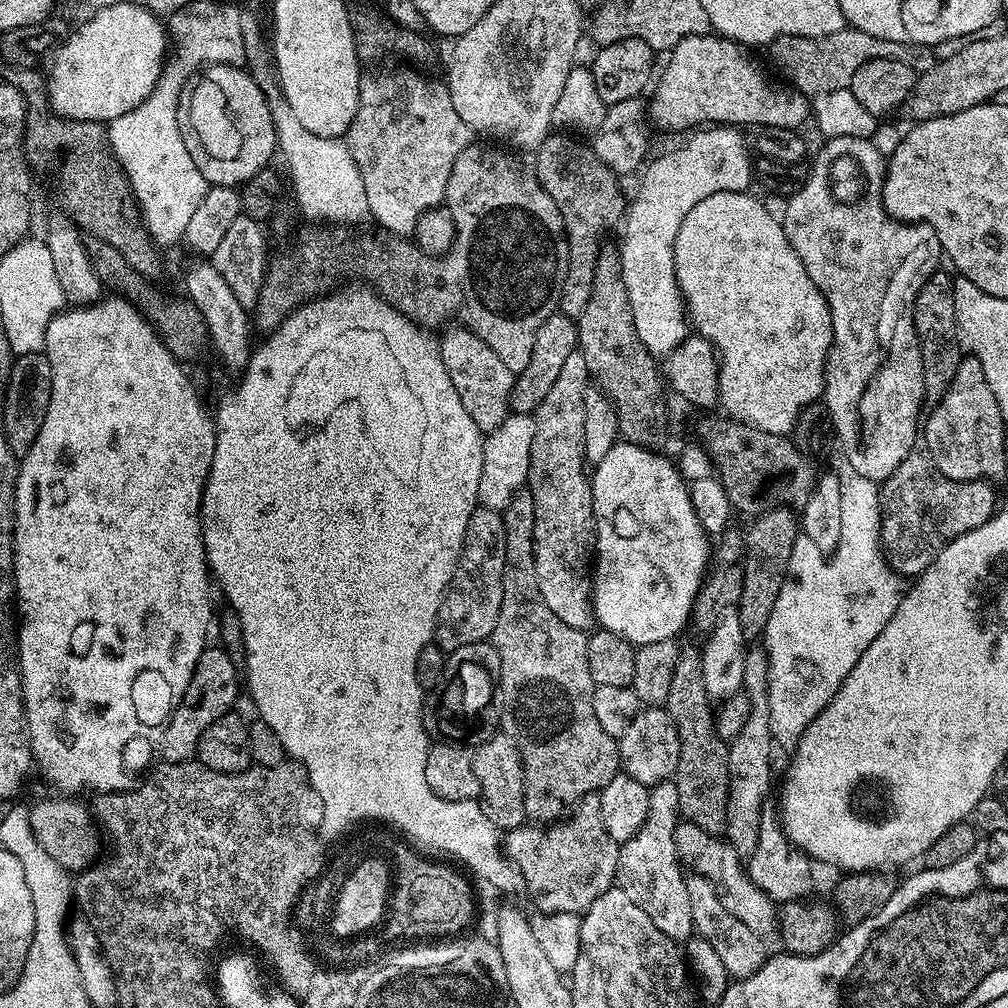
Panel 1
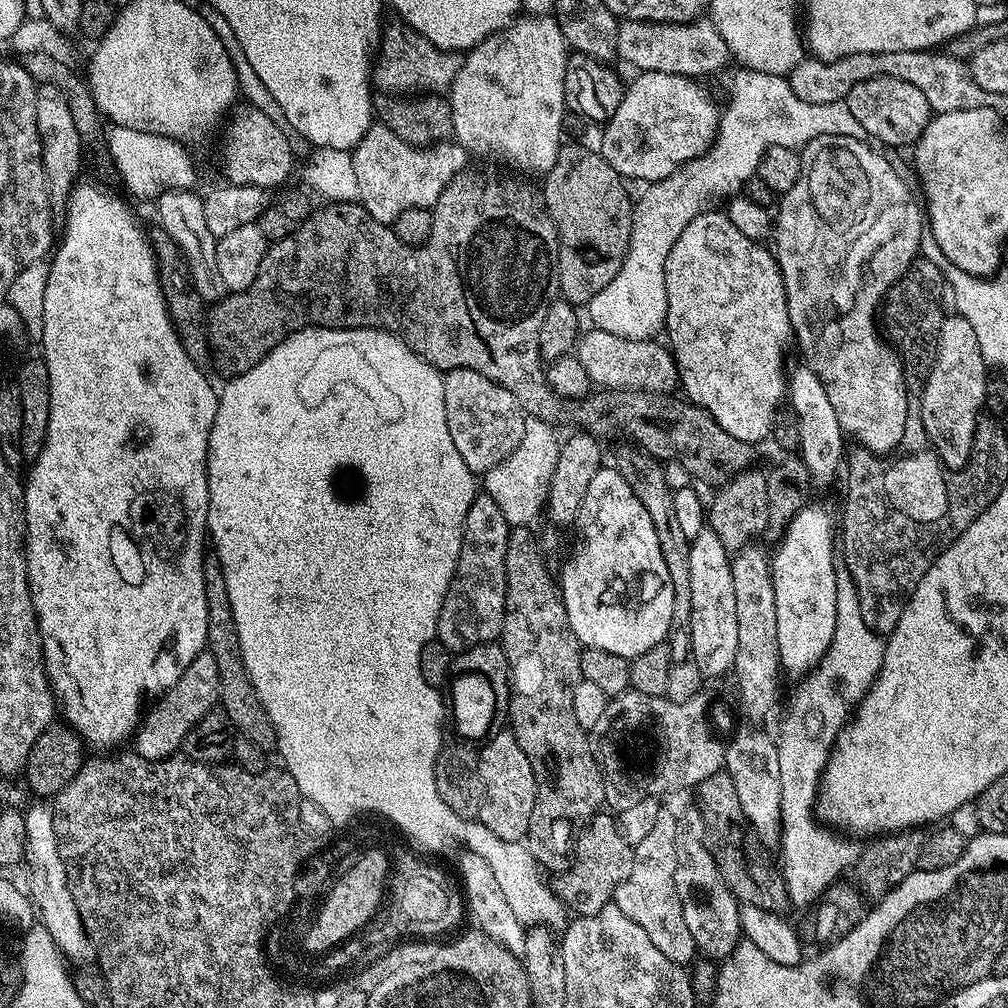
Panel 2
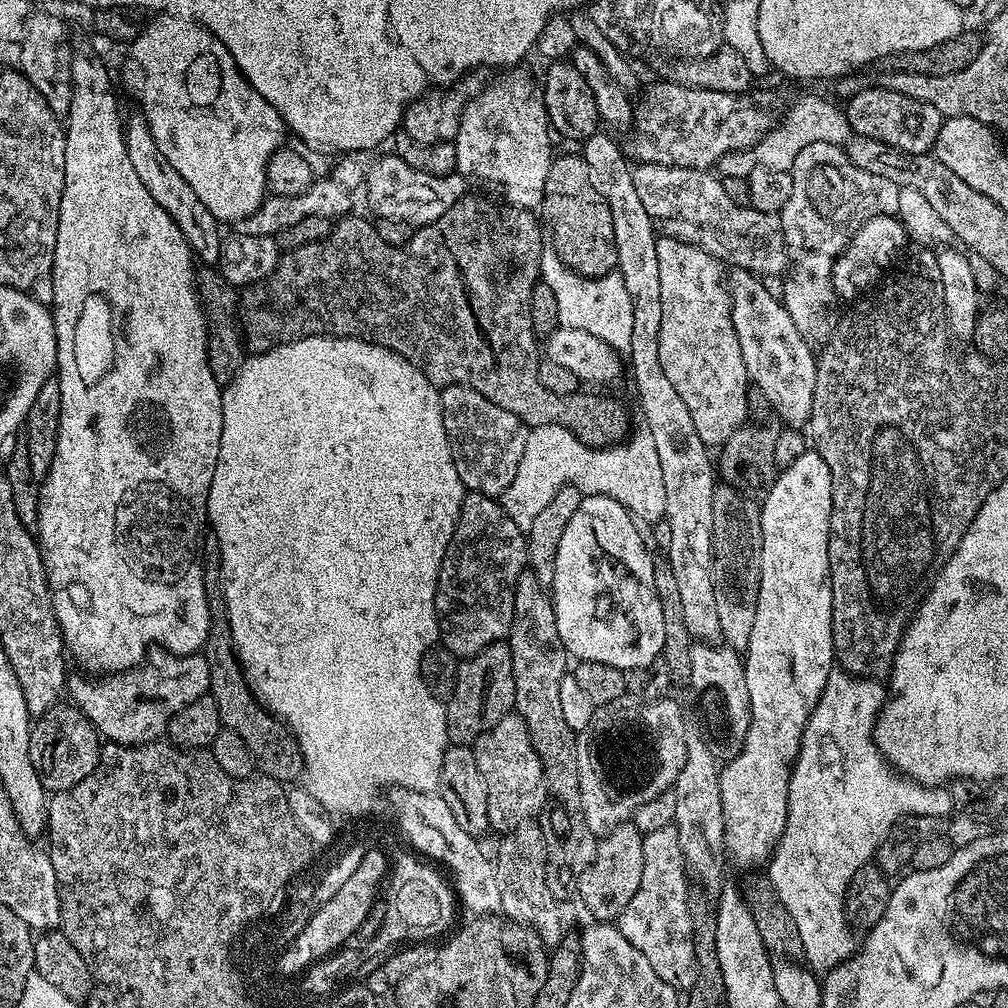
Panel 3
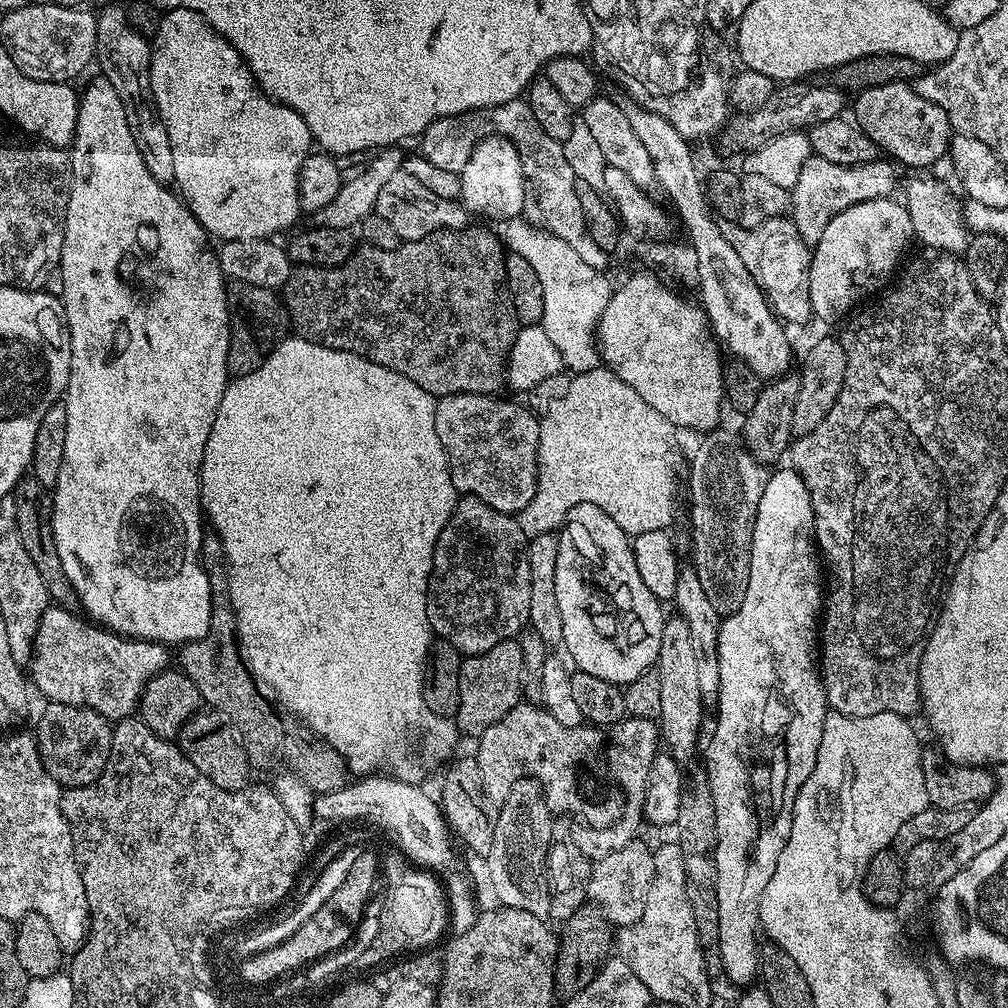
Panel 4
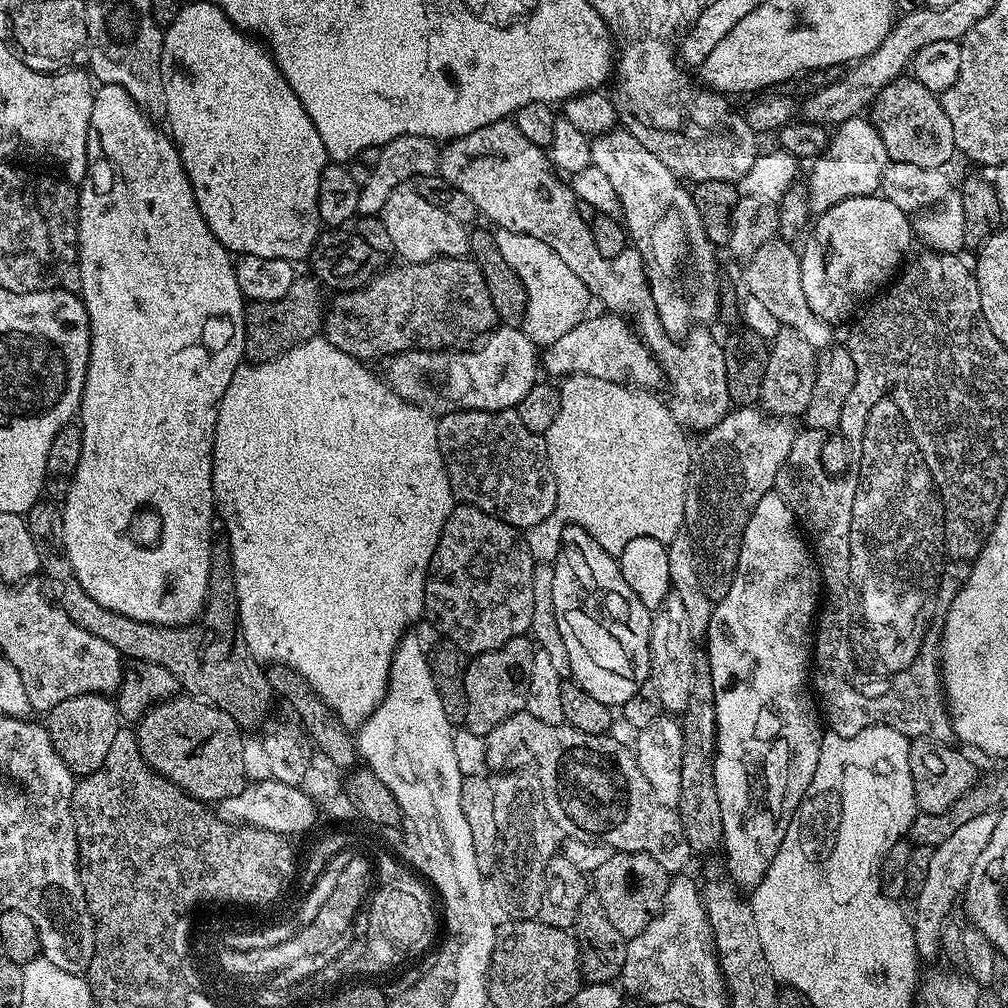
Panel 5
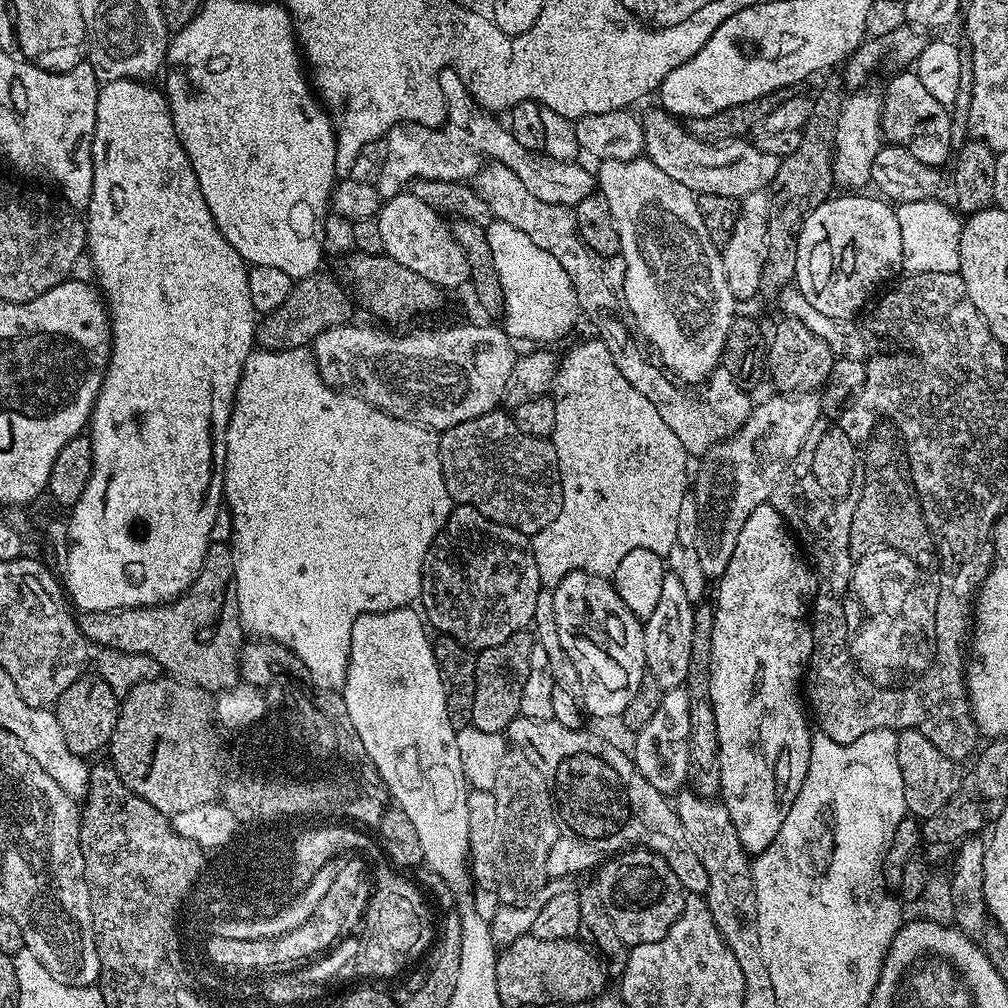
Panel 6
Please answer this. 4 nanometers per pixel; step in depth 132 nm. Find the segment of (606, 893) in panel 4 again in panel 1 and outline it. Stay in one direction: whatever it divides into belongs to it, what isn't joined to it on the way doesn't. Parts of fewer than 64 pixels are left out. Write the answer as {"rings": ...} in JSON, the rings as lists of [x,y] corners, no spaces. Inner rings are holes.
{"rings":[[[596,794],[583,796],[570,815],[559,822],[511,829],[503,837],[502,851],[544,914],[587,912],[605,890],[613,887],[618,876],[620,849],[606,834],[600,797]]]}

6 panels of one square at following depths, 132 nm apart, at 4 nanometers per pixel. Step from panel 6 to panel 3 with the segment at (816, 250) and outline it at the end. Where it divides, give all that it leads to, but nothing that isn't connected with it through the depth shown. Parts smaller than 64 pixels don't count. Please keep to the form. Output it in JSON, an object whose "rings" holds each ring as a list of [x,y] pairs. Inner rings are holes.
{"rings":[[[871,216],[865,224],[860,225],[853,232],[852,238],[845,245],[843,252],[836,257],[832,267],[832,289],[836,291],[837,297],[844,299],[845,296],[848,302],[852,302],[861,294],[867,293],[893,267],[891,264],[896,259],[898,259],[897,261],[901,259],[900,251],[907,244],[910,244],[910,237],[908,231],[904,229],[904,223],[899,218],[896,216]]]}

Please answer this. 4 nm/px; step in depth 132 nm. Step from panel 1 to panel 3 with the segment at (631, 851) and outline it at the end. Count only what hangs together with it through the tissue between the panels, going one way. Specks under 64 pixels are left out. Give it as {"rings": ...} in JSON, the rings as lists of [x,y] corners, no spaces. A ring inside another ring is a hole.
{"rings":[[[675,823],[644,833],[642,858],[644,865],[638,894],[634,894],[634,898],[630,898],[630,906],[622,910],[618,927],[630,946],[638,946],[638,950],[642,950],[646,962],[654,966],[654,974],[658,974],[662,982],[674,989],[686,990],[694,982],[696,967],[692,919],[688,909],[690,878],[684,867],[682,846],[678,846]]]}

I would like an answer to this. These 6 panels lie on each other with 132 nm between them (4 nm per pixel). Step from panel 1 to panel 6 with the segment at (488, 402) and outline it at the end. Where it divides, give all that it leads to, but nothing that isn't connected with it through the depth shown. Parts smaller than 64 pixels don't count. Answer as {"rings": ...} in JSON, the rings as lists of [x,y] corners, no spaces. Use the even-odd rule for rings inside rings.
{"rings":[[[507,411],[487,412],[439,433],[440,461],[456,504],[474,506],[486,518],[531,538],[562,510],[558,454],[551,439],[522,434]]]}

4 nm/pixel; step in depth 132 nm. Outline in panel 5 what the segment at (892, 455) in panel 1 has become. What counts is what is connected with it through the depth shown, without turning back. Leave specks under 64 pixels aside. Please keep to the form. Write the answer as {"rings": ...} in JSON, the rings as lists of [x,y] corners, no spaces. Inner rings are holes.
{"rings":[[[858,115],[842,122],[831,133],[828,149],[811,165],[812,173],[809,174],[808,181],[806,181],[809,209],[813,213],[819,214],[830,210],[838,202],[849,200],[852,196],[870,196],[879,193],[880,183],[889,163],[886,146],[882,146],[882,138],[878,138],[878,130],[872,124],[871,119]]]}

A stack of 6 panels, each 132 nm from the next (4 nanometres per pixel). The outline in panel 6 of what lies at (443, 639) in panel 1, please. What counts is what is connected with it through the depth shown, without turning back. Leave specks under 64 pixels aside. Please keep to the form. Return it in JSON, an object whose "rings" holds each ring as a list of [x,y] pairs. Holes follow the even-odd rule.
{"rings":[[[456,504],[422,562],[418,604],[427,623],[433,629],[436,627],[437,633],[462,642],[467,648],[479,650],[498,646],[498,642],[506,642],[510,634],[525,631],[535,618],[535,606],[541,589],[538,562],[534,562],[531,539],[523,532],[486,518],[474,510],[474,506]]]}

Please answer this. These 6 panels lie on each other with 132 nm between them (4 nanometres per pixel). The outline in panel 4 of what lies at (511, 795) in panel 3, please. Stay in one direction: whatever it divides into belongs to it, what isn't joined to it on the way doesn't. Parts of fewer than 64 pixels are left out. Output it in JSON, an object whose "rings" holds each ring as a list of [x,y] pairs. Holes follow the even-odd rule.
{"rings":[[[521,702],[506,714],[506,718],[498,718],[489,730],[484,731],[477,739],[474,758],[478,762],[479,777],[486,790],[488,799],[502,802],[510,794],[510,790],[525,778],[531,778],[543,788],[547,808],[553,815],[564,816],[568,804],[581,807],[580,782],[588,788],[586,803],[590,806],[606,810],[605,797],[598,794],[598,782],[593,773],[596,766],[596,752],[602,746],[604,736],[597,727],[581,724],[572,732],[569,727],[562,726],[539,703]],[[586,755],[586,768],[580,772],[580,759]]]}

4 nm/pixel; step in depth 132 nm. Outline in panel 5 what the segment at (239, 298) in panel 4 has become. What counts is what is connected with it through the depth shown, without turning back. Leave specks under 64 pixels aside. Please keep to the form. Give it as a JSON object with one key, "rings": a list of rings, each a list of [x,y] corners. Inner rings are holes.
{"rings":[[[301,275],[290,286],[282,298],[274,298],[274,302],[253,300],[244,309],[244,354],[251,363],[264,364],[268,360],[278,358],[294,346],[307,340],[317,339],[321,335],[326,311],[325,301],[320,301],[322,285],[311,275]]]}

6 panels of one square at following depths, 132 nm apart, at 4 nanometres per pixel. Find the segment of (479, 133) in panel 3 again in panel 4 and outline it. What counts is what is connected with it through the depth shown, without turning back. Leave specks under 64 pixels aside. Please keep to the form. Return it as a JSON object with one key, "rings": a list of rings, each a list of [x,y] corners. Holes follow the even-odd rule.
{"rings":[[[498,135],[484,137],[470,154],[470,162],[466,162],[466,166],[461,170],[460,181],[462,190],[459,201],[473,217],[485,216],[488,220],[507,222],[517,219],[523,213],[524,202],[528,199],[528,186],[524,178],[520,152],[511,140],[505,140],[504,137]]]}

